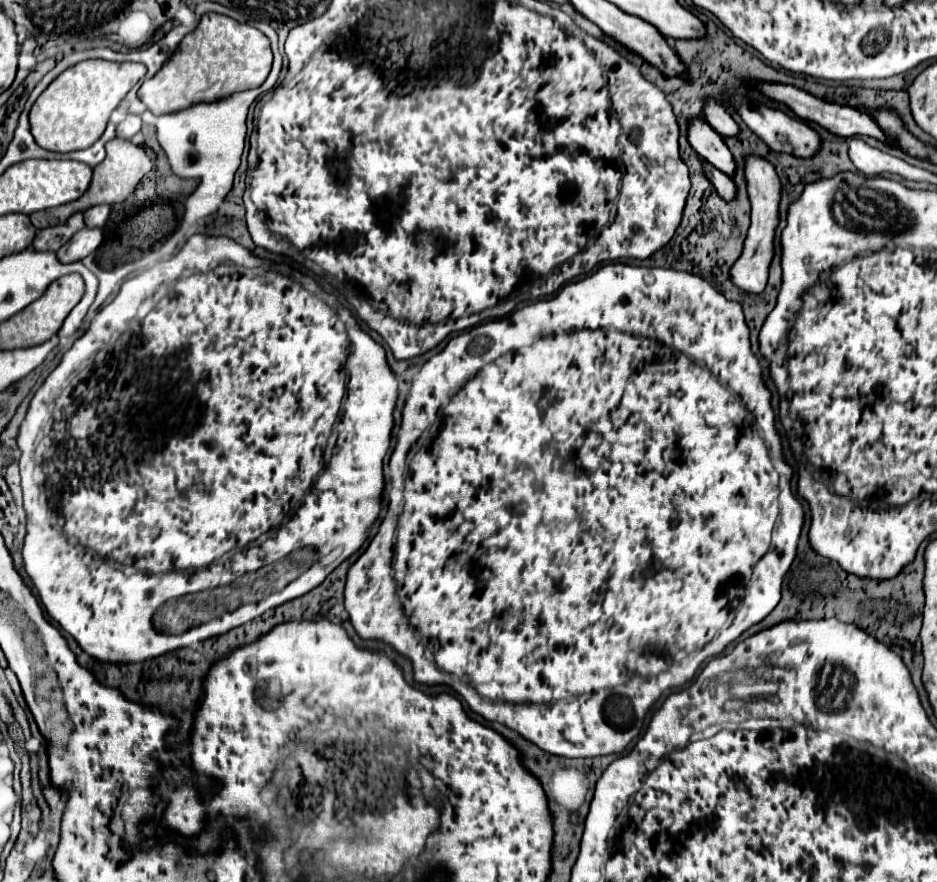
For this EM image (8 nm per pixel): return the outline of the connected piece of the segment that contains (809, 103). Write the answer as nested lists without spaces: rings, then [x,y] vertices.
[[[757,84],[757,86],[759,86],[759,90],[761,90],[763,94],[767,94],[769,98],[787,104],[799,118],[811,120],[811,122],[823,126],[825,130],[829,130],[829,132],[833,132],[833,134],[837,134],[837,136],[845,136],[845,138],[847,138],[847,136],[873,136],[873,138],[881,140],[883,144],[893,146],[893,144],[881,134],[881,130],[877,128],[877,124],[875,124],[867,114],[861,114],[861,112],[855,110],[855,108],[839,106],[839,104],[831,104],[831,102],[819,100],[819,98],[811,96],[809,92],[799,90],[799,88],[795,88],[795,86],[785,86],[785,84]]]

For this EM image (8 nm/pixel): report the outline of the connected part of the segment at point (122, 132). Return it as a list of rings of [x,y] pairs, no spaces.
[[[129,114],[121,124],[117,124],[117,138],[133,138],[141,130],[141,118],[135,114]]]

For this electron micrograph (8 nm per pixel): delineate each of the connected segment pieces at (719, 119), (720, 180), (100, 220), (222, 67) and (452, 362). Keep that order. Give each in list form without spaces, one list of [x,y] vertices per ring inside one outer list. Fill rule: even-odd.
[[[713,98],[707,100],[703,106],[703,118],[721,134],[721,136],[735,136],[739,132],[739,126],[731,118],[731,114]]]
[[[701,160],[701,166],[703,166],[703,174],[715,186],[719,196],[725,198],[725,200],[733,200],[735,198],[735,184],[733,184],[733,180],[727,174],[723,174],[721,170],[717,170],[715,166],[711,166],[709,162],[705,162],[705,160]]]
[[[99,204],[99,206],[93,206],[93,208],[87,208],[83,214],[85,214],[85,224],[89,228],[103,228],[107,218],[109,218],[109,212],[111,208],[107,204]]]
[[[207,12],[199,26],[181,40],[163,68],[141,84],[137,96],[155,116],[177,112],[199,102],[213,102],[233,92],[257,88],[269,76],[271,62],[273,52],[269,40],[257,28],[239,24],[229,16]]]
[[[605,264],[605,266],[597,268],[597,272],[593,272],[591,276],[585,276],[575,282],[567,282],[551,298],[537,300],[537,302],[527,304],[525,308],[521,308],[501,320],[485,322],[485,324],[479,324],[471,330],[465,330],[459,336],[453,336],[449,340],[449,344],[445,346],[445,350],[431,356],[429,362],[421,368],[421,372],[413,378],[413,384],[409,390],[409,400],[403,410],[403,424],[401,424],[399,440],[397,440],[397,446],[390,456],[389,469],[393,482],[396,478],[405,478],[407,475],[405,478],[405,510],[403,510],[404,498],[390,498],[387,514],[381,522],[377,536],[371,540],[367,550],[357,558],[357,562],[349,568],[347,584],[345,584],[345,608],[349,612],[349,618],[351,618],[355,632],[365,640],[369,640],[369,638],[383,640],[383,642],[391,644],[399,654],[407,656],[413,662],[413,674],[415,674],[417,682],[449,684],[467,700],[471,710],[481,714],[485,720],[501,722],[517,732],[525,732],[523,736],[527,740],[531,740],[533,744],[537,744],[539,748],[543,748],[545,752],[565,756],[565,758],[595,758],[595,756],[623,752],[629,746],[629,742],[639,736],[647,710],[653,706],[653,702],[665,690],[676,689],[688,683],[707,656],[715,656],[715,654],[723,652],[723,648],[729,642],[733,642],[737,636],[741,636],[749,626],[761,622],[781,600],[783,574],[788,572],[796,556],[801,526],[803,526],[802,504],[790,490],[793,471],[784,459],[782,441],[775,424],[773,424],[771,392],[763,384],[759,362],[751,352],[749,328],[745,324],[741,306],[733,300],[725,300],[725,296],[721,292],[717,292],[707,280],[703,280],[695,274],[679,272],[679,270],[671,270],[671,268],[635,268],[635,266],[627,264]],[[777,498],[779,498],[781,514],[779,514]],[[387,516],[390,516],[389,522],[387,528],[383,528],[382,523],[387,520]],[[463,684],[471,686],[477,694],[475,696],[465,694],[467,686],[463,686]]]

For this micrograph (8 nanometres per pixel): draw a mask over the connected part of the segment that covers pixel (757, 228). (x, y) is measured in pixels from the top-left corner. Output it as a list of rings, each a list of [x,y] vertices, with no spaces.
[[[745,156],[745,180],[747,180],[747,192],[751,200],[751,226],[749,234],[745,238],[743,254],[735,260],[735,264],[729,270],[731,282],[747,292],[747,294],[761,294],[767,284],[767,272],[769,272],[769,262],[773,258],[773,234],[777,226],[777,206],[779,206],[779,194],[781,194],[781,182],[777,178],[777,172],[771,162],[767,162],[761,156]]]

